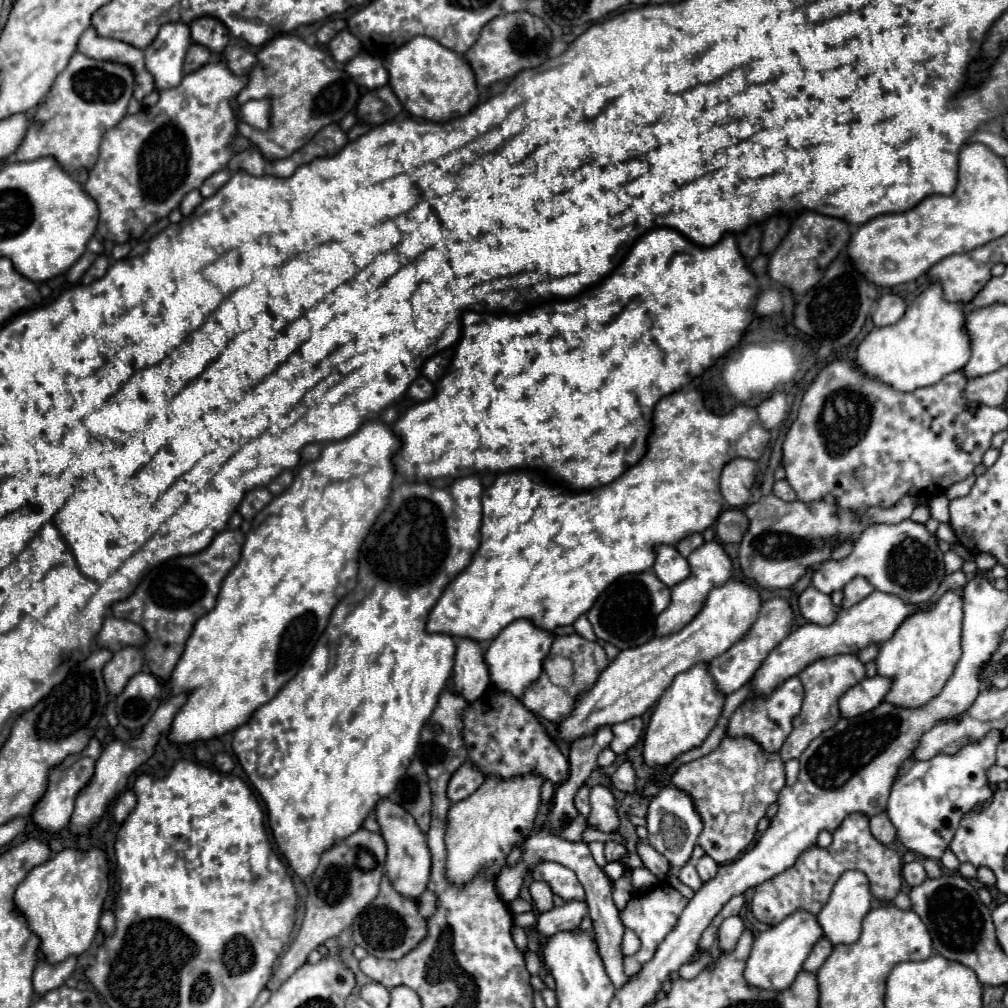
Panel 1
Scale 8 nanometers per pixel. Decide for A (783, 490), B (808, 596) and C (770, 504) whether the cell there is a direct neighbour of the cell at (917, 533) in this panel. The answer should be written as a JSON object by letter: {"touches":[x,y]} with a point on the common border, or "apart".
{"A":"apart","B":{"touches":[819,590]},"C":{"touches":[880,523]}}

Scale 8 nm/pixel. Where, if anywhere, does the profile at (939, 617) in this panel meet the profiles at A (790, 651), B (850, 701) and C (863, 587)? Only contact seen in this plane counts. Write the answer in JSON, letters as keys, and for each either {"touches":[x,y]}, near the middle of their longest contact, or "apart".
{"A":{"touches":[914,613]},"B":{"touches":[889,686]},"C":"apart"}

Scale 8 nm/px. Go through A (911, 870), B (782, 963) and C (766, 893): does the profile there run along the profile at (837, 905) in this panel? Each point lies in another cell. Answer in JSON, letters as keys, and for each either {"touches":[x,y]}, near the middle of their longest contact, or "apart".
{"A":"apart","B":{"touches":[819,926]},"C":{"touches":[839,878]}}

